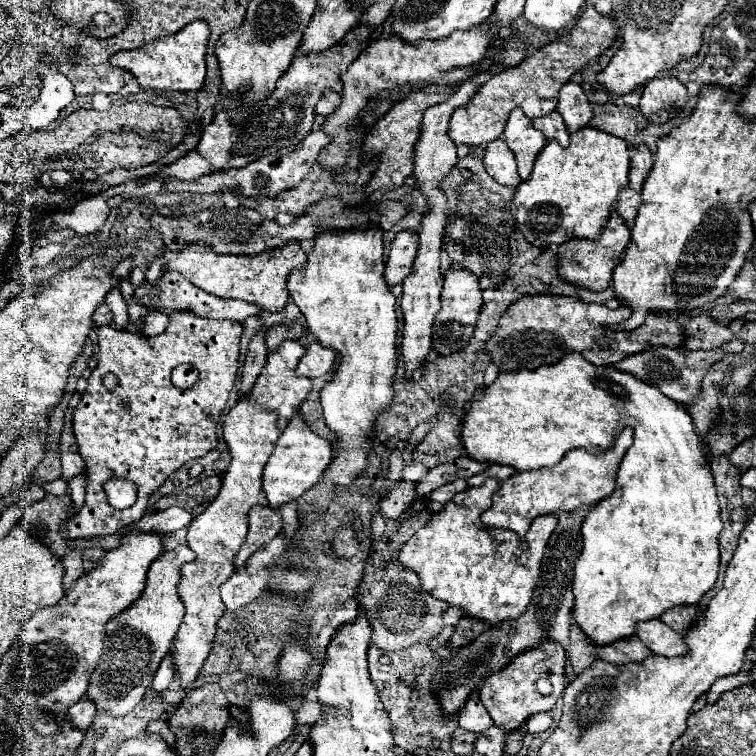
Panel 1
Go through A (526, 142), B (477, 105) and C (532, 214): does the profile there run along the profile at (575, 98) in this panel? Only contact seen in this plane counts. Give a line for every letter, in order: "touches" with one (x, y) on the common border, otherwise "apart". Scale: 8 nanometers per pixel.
A: apart
B: touches (559, 93)
C: touches (579, 130)

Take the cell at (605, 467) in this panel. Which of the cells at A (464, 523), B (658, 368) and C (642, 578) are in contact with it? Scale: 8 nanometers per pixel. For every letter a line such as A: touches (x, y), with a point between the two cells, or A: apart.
A: touches (509, 528)
B: apart
C: touches (594, 452)

